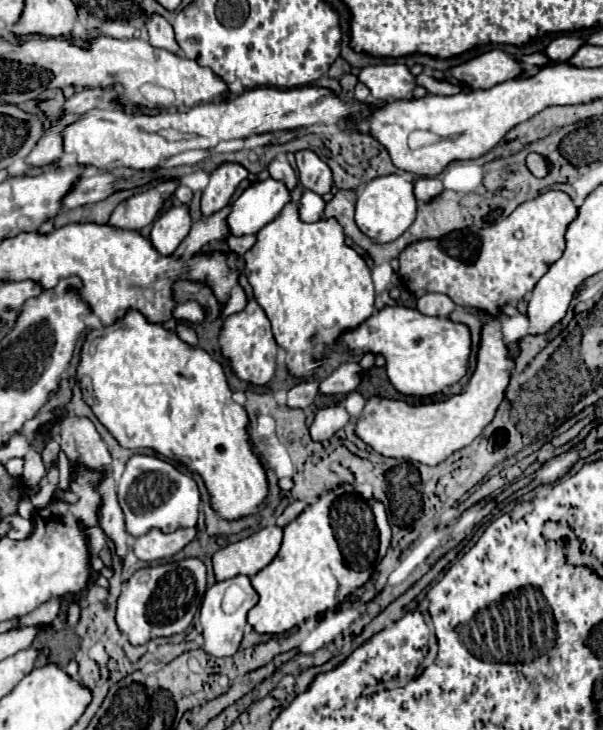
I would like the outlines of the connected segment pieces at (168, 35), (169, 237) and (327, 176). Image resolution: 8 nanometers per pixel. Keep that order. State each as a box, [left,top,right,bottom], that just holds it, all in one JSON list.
[[146,15,180,53],[150,203,192,255],[296,151,332,195]]

